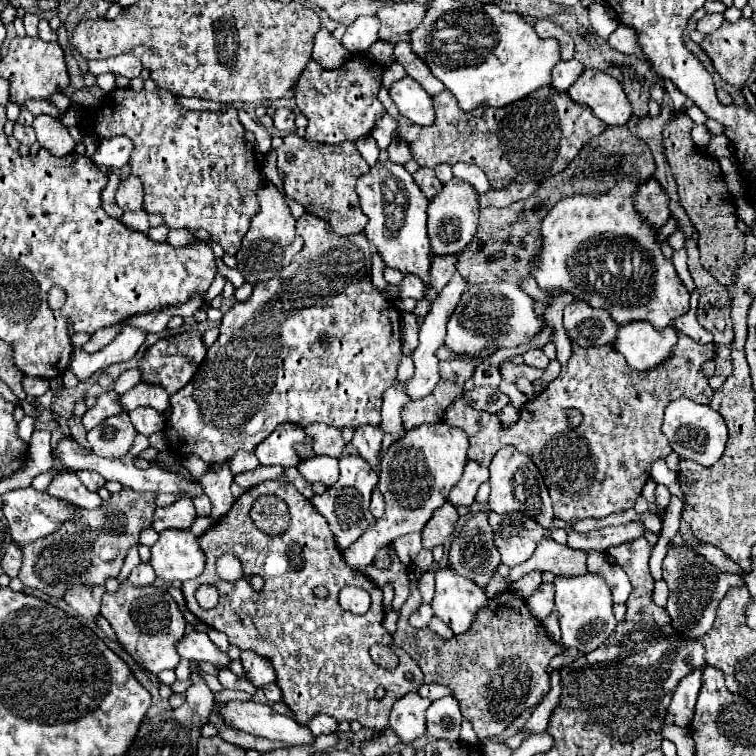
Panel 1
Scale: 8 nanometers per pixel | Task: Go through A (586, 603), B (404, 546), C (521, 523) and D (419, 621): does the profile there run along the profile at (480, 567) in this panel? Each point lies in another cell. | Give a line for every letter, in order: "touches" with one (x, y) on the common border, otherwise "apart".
A: apart
B: apart
C: touches (494, 538)
D: apart

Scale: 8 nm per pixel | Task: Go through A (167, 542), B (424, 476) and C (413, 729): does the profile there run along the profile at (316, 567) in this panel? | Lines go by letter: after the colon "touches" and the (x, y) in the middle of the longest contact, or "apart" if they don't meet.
A: touches (205, 561)
B: touches (350, 566)
C: touches (394, 702)

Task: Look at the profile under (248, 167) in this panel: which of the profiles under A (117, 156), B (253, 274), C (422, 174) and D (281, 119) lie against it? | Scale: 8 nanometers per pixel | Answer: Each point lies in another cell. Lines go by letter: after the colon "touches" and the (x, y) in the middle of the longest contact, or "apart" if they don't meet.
A: touches (126, 137)
B: touches (252, 216)
C: apart
D: apart

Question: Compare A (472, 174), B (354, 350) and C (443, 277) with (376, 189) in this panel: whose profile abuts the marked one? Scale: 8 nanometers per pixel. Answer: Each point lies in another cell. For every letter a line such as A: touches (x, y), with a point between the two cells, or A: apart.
A: apart
B: touches (370, 241)
C: touches (429, 276)

